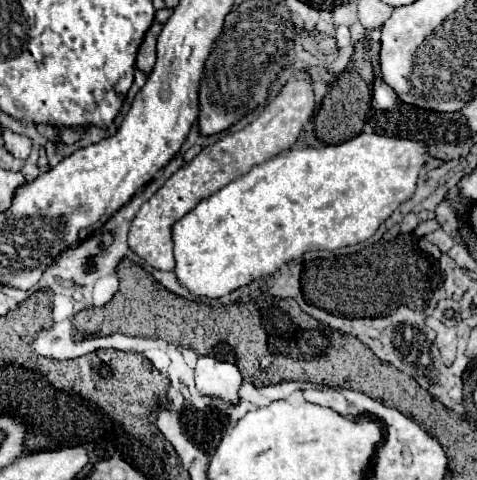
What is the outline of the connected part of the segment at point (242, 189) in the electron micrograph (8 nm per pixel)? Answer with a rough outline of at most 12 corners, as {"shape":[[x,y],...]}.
{"shape":[[427,146],[293,148],[171,228],[177,282],[223,298],[375,234]]}

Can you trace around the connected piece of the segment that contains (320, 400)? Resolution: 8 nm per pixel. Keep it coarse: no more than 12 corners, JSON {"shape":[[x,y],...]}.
{"shape":[[341,387],[307,388],[308,402],[351,416]]}

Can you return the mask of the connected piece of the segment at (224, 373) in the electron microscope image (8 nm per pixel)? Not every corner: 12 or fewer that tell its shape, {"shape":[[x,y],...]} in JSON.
{"shape":[[201,356],[195,386],[229,406],[243,378],[235,364]]}

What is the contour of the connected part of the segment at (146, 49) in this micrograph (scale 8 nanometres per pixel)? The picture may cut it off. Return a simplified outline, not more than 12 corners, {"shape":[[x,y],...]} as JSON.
{"shape":[[157,10],[151,28],[139,46],[135,66],[149,74],[155,66],[155,42],[171,16]]}

